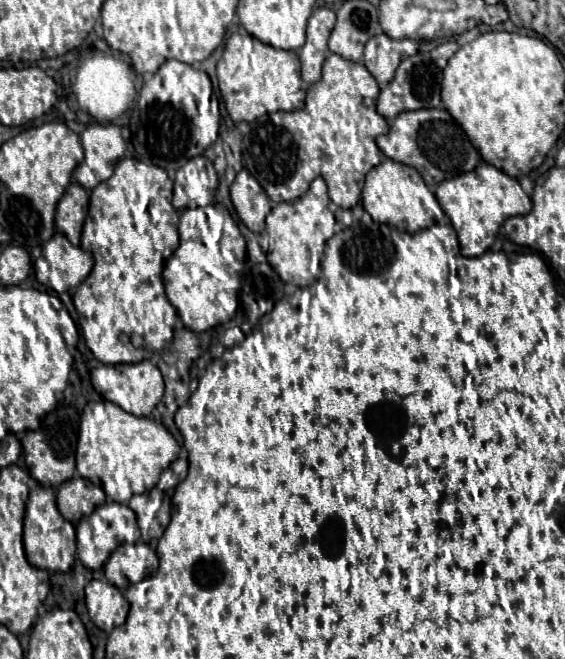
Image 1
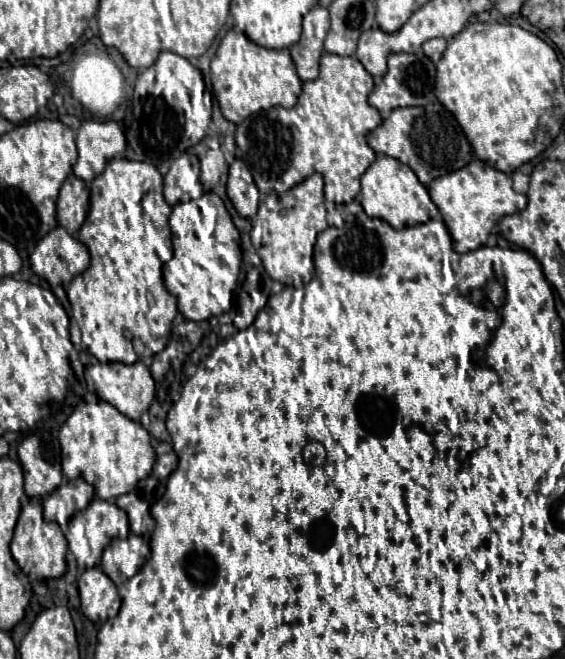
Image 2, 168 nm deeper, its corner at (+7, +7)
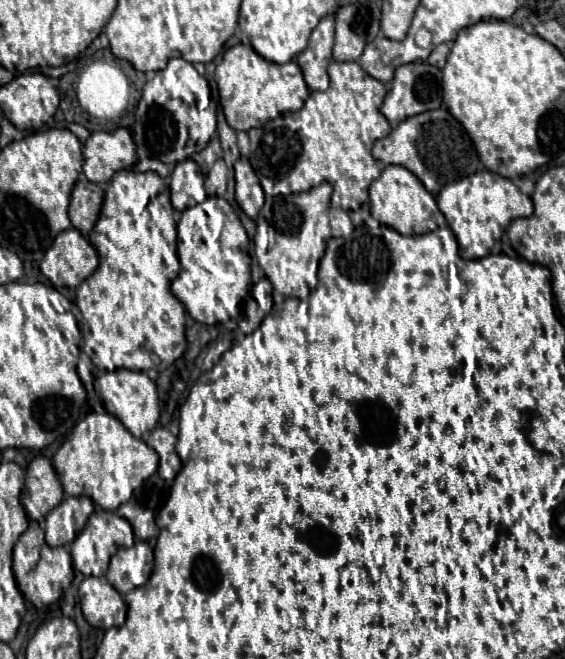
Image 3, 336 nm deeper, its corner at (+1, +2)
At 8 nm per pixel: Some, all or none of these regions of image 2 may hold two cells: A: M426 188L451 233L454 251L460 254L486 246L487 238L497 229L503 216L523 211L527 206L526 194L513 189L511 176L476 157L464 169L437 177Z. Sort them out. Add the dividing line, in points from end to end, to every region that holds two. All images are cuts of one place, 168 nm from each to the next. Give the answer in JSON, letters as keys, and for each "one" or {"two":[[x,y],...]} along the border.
{"A":"one"}

